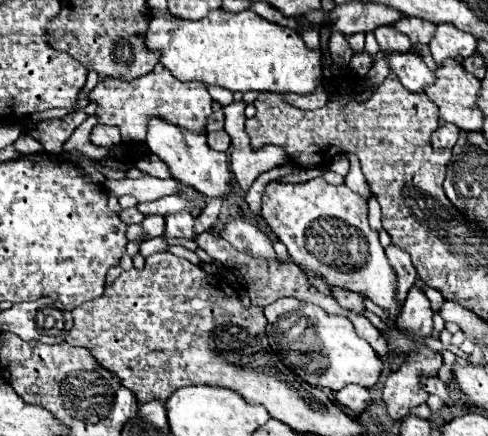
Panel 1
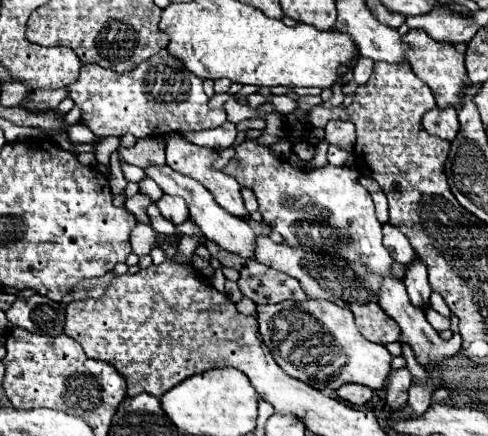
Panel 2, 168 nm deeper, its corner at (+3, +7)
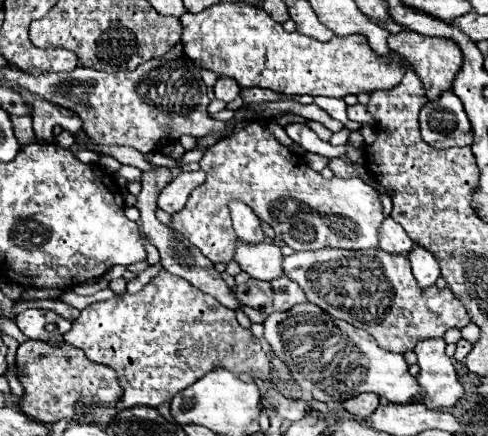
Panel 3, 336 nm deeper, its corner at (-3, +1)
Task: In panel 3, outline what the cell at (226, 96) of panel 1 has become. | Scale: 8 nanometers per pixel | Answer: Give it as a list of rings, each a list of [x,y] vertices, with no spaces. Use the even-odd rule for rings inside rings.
[[[219,77],[217,83],[215,83],[215,97],[225,101],[225,103],[233,101],[239,95],[239,91],[241,91],[241,87],[231,77]]]

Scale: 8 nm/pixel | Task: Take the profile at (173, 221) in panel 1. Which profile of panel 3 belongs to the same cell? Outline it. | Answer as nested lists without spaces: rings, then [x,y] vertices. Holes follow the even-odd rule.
[[[181,171],[161,193],[159,193],[159,199],[157,199],[157,205],[167,211],[169,215],[177,213],[183,209],[183,205],[187,203],[187,197],[189,193],[199,187],[203,183],[205,175],[203,171],[195,171],[195,173],[185,173]]]

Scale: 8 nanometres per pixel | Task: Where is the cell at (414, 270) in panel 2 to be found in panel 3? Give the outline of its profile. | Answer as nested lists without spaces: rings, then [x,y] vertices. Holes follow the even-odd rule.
[[[413,247],[409,251],[409,261],[411,261],[411,267],[413,267],[413,275],[419,283],[419,287],[427,289],[431,285],[435,285],[437,277],[439,277],[439,263],[437,259],[423,247]]]

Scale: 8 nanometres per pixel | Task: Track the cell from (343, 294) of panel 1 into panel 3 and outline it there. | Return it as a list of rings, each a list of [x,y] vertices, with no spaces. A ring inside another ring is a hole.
[[[327,247],[293,253],[285,257],[283,267],[285,275],[305,291],[307,301],[319,305],[335,319],[365,329],[383,349],[393,353],[411,351],[421,339],[443,337],[447,329],[463,329],[471,323],[463,303],[449,287],[439,289],[433,285],[421,289],[417,285],[405,255],[391,255],[383,249],[345,251]]]

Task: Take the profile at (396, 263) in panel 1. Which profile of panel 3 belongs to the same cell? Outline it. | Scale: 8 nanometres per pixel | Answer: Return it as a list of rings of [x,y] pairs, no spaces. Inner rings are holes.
[[[385,217],[379,227],[379,247],[387,253],[407,255],[413,249],[413,241],[399,223],[395,223],[391,217]]]

